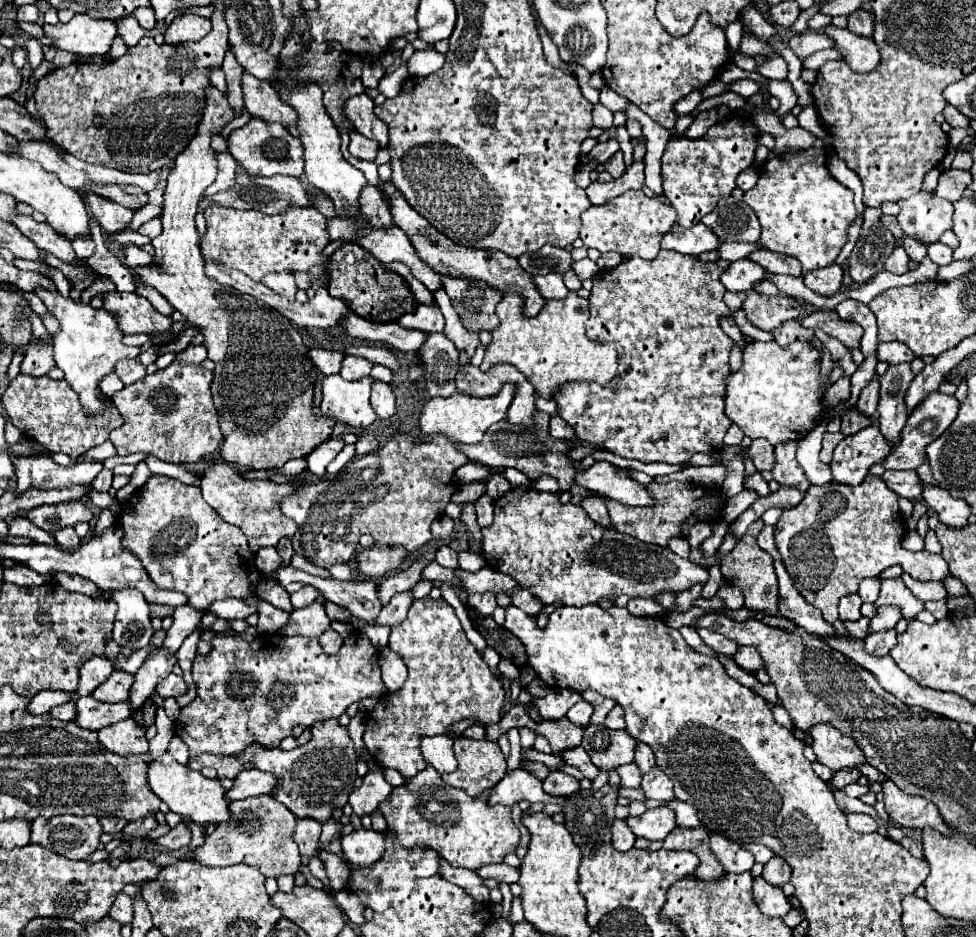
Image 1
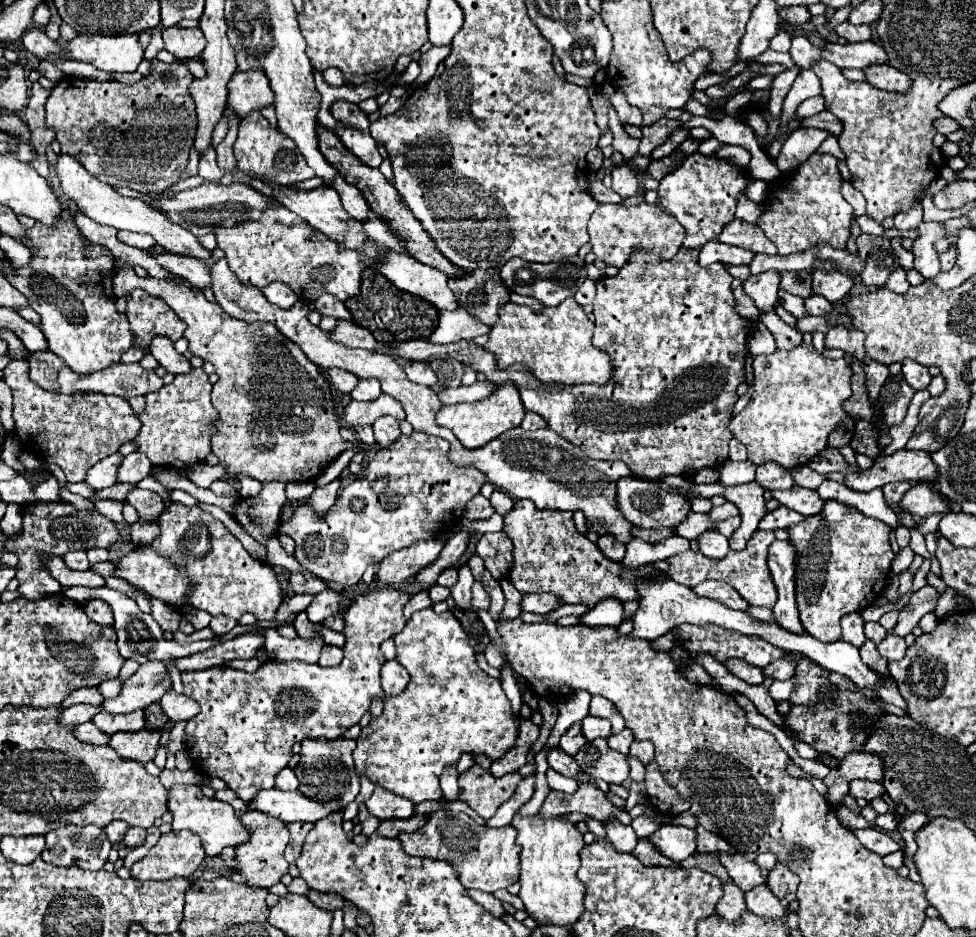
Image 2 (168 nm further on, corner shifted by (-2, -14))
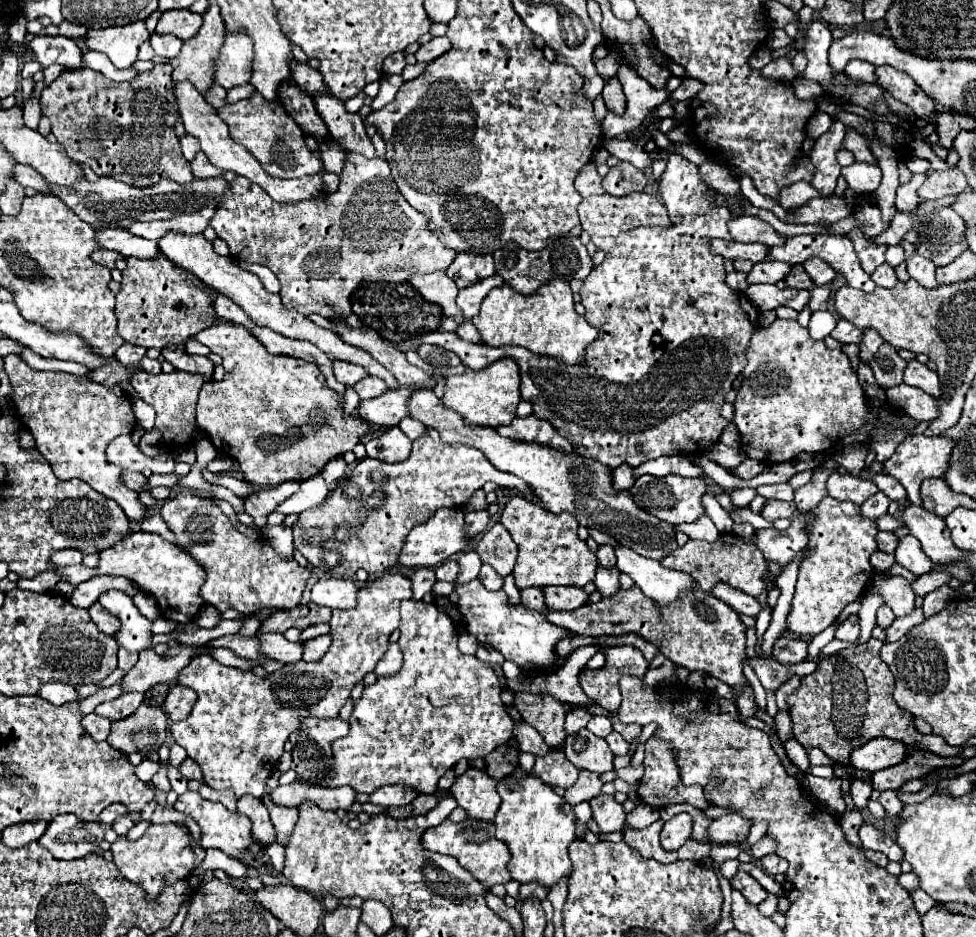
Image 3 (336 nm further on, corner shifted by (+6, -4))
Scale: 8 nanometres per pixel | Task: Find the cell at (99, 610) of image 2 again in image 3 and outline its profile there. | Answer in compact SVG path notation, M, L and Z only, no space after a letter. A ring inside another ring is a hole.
M95 602L87 612L89 612L91 620L97 624L97 628L99 628L101 632L105 632L105 634L109 634L109 636L113 636L113 634L117 632L117 628L119 628L117 618L111 616L99 602Z

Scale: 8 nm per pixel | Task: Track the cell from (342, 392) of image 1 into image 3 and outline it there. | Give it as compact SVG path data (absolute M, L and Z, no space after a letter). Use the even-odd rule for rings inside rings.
M401 386L399 390L387 390L385 394L371 398L371 400L361 400L357 406L357 416L365 418L371 424L377 426L393 426L399 424L401 418L409 416L407 412L407 398L411 392L419 386Z

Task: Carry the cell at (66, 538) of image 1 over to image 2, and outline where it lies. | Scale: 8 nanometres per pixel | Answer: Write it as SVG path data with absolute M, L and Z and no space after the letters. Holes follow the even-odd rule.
M69 552L63 556L63 562L71 570L89 570L91 568L85 552Z

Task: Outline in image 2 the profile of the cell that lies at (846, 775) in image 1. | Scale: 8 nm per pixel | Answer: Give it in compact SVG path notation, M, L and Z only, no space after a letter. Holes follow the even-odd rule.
M853 780L849 794L853 798L865 798L867 802L871 802L873 798L879 798L885 794L885 788L881 782L869 782L869 780Z

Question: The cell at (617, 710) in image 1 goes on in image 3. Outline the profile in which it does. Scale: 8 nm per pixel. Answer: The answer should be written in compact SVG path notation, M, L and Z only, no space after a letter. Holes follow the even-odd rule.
M611 732L607 738L607 744L609 744L609 748L611 748L611 752L615 754L615 756L621 756L621 754L627 754L627 750L629 750L629 744L623 740L623 736L619 734L619 732Z

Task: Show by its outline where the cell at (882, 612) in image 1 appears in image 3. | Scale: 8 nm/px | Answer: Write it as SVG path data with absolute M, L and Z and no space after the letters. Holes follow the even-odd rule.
M927 572L927 574L919 576L911 586L913 586L915 596L925 596L925 594L933 592L935 588L939 588L939 586L947 584L947 582L949 582L949 578L951 578L951 576L949 576L949 574L945 574L945 572Z

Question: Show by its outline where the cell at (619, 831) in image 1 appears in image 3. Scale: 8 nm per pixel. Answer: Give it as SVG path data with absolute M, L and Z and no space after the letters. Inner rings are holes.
M599 794L591 800L593 818L601 832L619 832L625 826L625 812L621 804L613 800L609 794Z

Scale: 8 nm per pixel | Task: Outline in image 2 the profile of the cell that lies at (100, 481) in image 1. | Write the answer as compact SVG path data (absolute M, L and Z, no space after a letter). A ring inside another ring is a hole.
M133 452L129 454L119 470L119 482L129 482L129 484L137 484L143 480L145 476L149 476L151 472L151 464L146 456L141 452Z

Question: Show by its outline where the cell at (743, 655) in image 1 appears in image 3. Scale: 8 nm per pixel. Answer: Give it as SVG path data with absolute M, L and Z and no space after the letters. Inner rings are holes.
M779 638L779 640L773 644L771 658L777 660L777 662L785 662L785 664L803 662L805 656L807 656L807 646L809 646L809 642L803 642L803 640Z

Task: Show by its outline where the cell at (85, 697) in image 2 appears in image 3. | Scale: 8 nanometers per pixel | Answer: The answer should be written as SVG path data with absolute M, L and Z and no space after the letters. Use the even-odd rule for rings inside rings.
M49 682L49 684L41 686L39 696L49 700L55 706L61 706L61 704L77 700L77 690L73 686L63 686L61 682Z

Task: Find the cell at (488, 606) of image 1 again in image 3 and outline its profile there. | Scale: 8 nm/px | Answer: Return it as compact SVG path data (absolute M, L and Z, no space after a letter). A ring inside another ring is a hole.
M483 564L483 566L481 566L479 580L481 580L481 584L483 584L487 590L501 590L501 586L503 586L503 576L499 576L489 564Z

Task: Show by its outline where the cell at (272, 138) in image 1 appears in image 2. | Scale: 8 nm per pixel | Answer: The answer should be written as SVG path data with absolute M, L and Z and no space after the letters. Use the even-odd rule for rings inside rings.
M251 112L245 118L241 118L239 136L235 140L233 150L241 172L253 172L257 176L277 180L277 184L291 186L315 176L315 172L307 166L305 158L301 156L299 148L293 144L293 140L289 140L289 136L279 132L279 128L271 128L269 120L261 112Z

